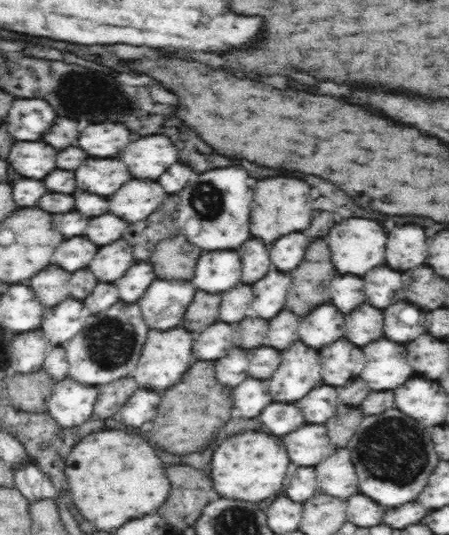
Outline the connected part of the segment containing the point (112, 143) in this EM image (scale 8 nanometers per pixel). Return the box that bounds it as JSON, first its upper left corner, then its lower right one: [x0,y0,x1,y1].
[80,123,132,157]

